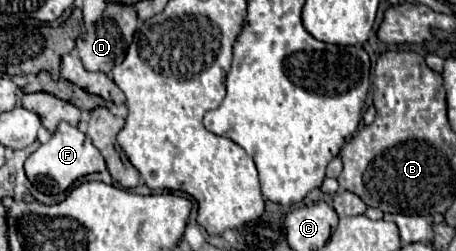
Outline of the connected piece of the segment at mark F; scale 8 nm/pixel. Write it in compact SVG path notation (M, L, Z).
M60 123L58 129L54 131L52 139L44 145L40 145L28 159L26 159L26 175L28 179L42 191L48 195L58 195L62 191L66 191L76 179L88 175L88 173L96 173L96 171L106 171L106 163L102 153L92 145L92 141L78 131L78 127L72 127L68 123Z

